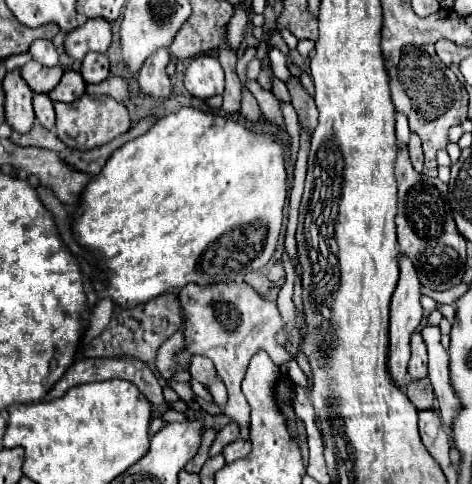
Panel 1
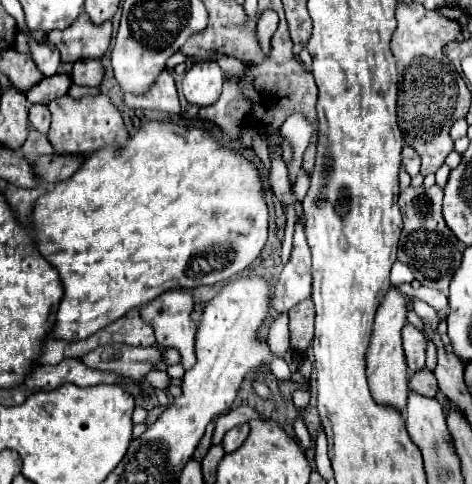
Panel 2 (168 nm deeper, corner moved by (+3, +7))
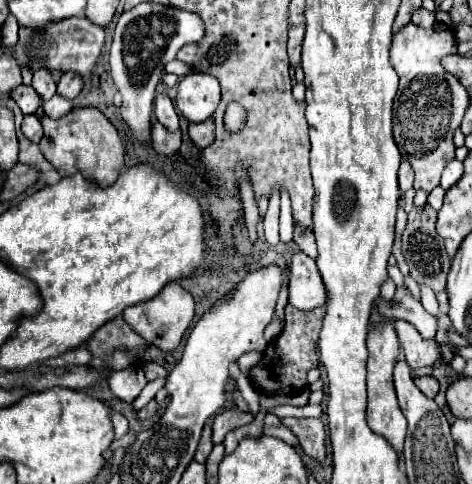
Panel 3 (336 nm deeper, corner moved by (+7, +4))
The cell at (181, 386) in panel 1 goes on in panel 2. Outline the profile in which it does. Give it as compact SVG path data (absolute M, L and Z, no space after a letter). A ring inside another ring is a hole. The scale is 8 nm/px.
M150 371L146 375L146 379L142 381L142 385L152 385L152 387L158 387L158 389L168 389L170 375L166 371Z

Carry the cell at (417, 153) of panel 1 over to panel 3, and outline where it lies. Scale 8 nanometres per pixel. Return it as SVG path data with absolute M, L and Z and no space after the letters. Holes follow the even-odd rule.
M402 162L398 171L398 183L399 188L402 192L406 192L406 190L410 190L413 187L414 182L414 171L412 166L408 164L408 162Z

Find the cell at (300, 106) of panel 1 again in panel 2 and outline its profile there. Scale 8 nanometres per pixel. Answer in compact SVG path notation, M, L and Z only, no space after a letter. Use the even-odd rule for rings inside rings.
M300 167L298 179L296 179L296 185L294 185L294 193L296 193L298 201L302 201L302 197L306 195L306 191L308 191L308 173L306 173L304 167Z

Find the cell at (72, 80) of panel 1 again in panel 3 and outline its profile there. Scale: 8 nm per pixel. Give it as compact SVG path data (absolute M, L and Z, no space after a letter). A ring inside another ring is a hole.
M16 86L12 92L10 92L10 98L20 106L22 114L34 114L36 108L42 104L40 102L40 96L36 94L36 90L32 86Z

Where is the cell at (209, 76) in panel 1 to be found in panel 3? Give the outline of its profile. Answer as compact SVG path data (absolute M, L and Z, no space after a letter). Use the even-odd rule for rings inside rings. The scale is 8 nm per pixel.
M190 72L178 84L176 106L190 122L208 120L220 102L220 84L214 76L202 72Z

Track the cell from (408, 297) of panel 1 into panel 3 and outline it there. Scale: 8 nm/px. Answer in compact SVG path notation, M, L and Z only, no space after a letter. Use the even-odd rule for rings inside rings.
M382 320L380 324L372 324L368 332L368 410L366 410L366 422L372 432L384 436L390 446L396 450L396 454L402 460L402 448L404 448L404 436L406 436L406 418L400 412L394 384L392 384L392 370L398 360L398 338L394 332L394 322Z

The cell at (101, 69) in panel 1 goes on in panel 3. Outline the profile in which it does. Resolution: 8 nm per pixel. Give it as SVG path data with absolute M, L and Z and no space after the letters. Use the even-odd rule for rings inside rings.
M64 72L60 82L58 82L58 94L62 98L68 98L68 100L74 100L82 90L82 78L74 72Z

